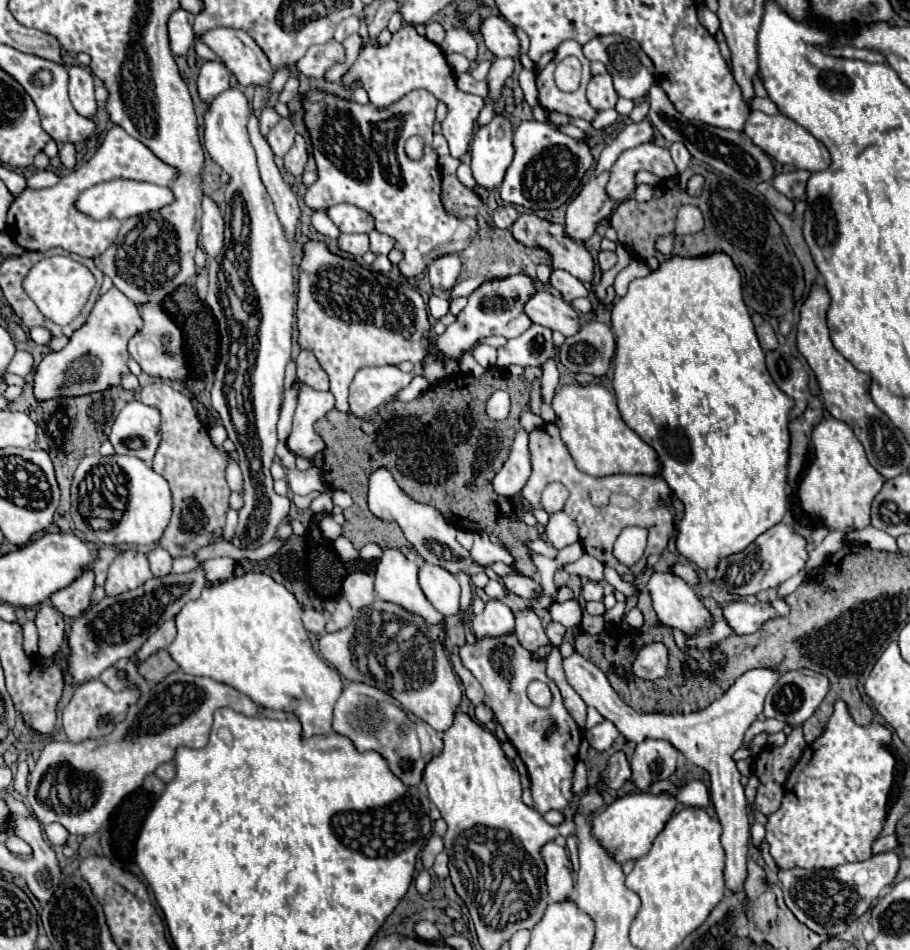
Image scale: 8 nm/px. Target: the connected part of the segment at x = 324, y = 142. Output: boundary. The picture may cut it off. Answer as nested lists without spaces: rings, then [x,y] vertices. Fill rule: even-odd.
[[[312,88],[306,94],[300,94],[300,102],[304,108],[304,126],[308,128],[312,140],[312,156],[318,166],[318,180],[308,186],[304,194],[304,202],[312,210],[326,210],[334,204],[348,202],[354,204],[368,214],[372,214],[376,230],[390,236],[394,240],[394,248],[404,254],[398,262],[402,276],[416,278],[420,276],[436,258],[446,254],[462,252],[478,232],[476,218],[466,216],[458,218],[444,210],[440,202],[440,166],[438,154],[430,146],[432,144],[432,124],[436,122],[436,106],[438,100],[428,90],[412,90],[388,108],[376,108],[374,104],[358,104],[354,100],[344,100],[332,92],[324,92],[322,88]],[[420,134],[426,140],[426,154],[420,162],[408,160],[404,156],[406,136]]]

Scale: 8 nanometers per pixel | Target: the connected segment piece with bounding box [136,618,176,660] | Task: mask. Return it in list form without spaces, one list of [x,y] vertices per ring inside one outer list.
[[[174,618],[166,620],[142,646],[142,650],[136,654],[138,660],[142,658],[148,658],[150,654],[154,654],[156,650],[162,650],[162,648],[168,648],[170,642],[176,638],[176,624],[174,624]]]

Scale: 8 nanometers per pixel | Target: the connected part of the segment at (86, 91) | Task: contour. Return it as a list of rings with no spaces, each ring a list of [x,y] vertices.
[[[70,66],[68,74],[70,74],[68,92],[70,92],[70,102],[72,102],[74,110],[84,118],[94,118],[98,106],[96,106],[96,98],[94,98],[92,74],[80,66]]]

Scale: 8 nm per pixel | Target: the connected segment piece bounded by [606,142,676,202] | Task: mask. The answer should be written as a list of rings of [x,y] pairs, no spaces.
[[[646,142],[620,154],[616,164],[610,168],[610,182],[606,188],[608,194],[616,202],[624,202],[626,198],[630,198],[636,188],[636,172],[640,170],[648,170],[658,178],[676,176],[668,148],[658,146],[654,142]]]

